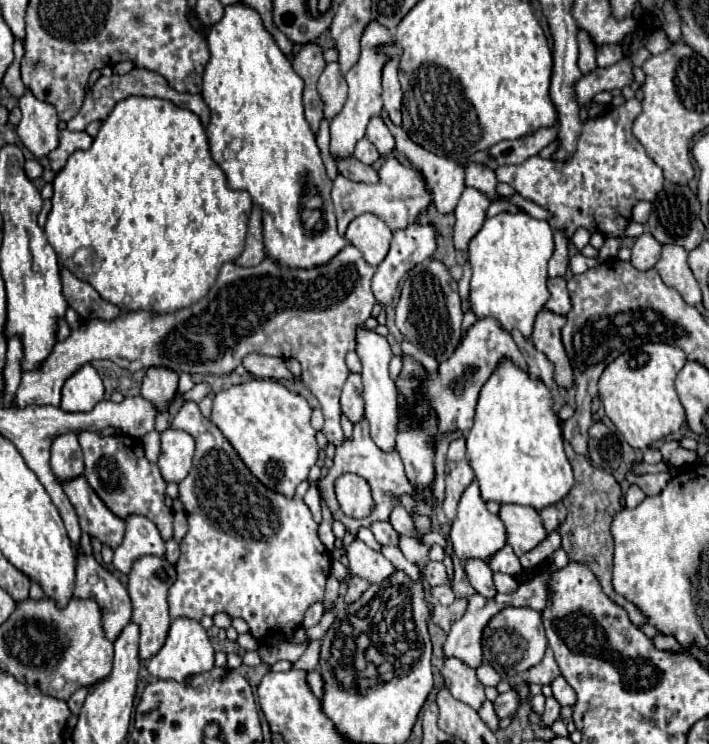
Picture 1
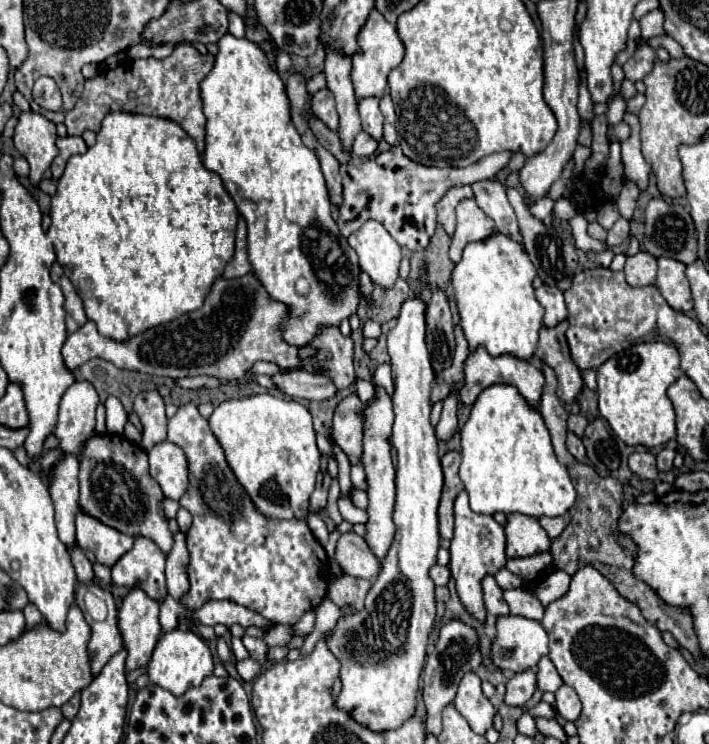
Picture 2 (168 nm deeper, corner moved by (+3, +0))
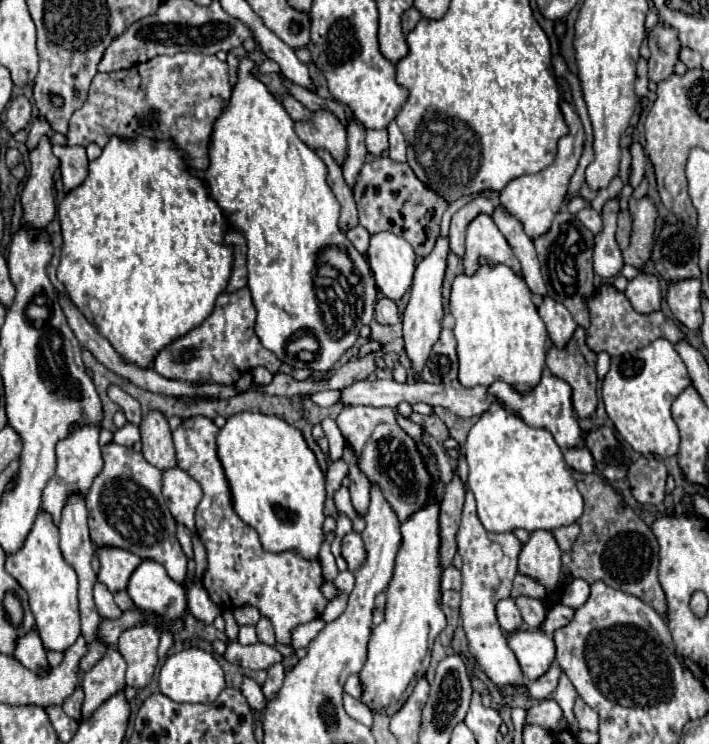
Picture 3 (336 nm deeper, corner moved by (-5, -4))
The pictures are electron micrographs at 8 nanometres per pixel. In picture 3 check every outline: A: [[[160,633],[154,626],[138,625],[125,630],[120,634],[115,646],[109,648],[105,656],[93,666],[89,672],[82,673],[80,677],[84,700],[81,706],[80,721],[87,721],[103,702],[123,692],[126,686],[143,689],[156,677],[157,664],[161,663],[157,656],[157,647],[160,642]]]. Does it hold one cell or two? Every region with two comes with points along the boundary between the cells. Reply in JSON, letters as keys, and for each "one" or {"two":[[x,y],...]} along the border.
{"A":{"two":[[115,646],[115,649],[125,662],[126,685]]}}

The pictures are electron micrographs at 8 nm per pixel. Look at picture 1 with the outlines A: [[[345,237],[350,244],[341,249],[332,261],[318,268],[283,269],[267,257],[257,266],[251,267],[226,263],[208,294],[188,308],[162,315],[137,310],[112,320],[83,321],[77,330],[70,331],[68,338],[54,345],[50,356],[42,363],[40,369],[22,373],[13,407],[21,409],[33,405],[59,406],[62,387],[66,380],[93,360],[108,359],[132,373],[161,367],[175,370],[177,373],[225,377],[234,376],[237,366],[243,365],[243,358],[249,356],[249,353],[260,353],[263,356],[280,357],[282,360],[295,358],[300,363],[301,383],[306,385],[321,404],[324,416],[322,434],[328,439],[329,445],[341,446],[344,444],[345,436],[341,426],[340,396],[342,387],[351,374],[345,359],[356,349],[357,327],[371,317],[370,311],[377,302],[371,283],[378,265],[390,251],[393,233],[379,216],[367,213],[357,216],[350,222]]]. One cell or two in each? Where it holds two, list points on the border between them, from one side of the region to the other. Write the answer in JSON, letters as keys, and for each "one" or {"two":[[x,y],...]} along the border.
{"A":{"two":[[350,244],[361,253],[363,259],[369,265],[376,267]]}}

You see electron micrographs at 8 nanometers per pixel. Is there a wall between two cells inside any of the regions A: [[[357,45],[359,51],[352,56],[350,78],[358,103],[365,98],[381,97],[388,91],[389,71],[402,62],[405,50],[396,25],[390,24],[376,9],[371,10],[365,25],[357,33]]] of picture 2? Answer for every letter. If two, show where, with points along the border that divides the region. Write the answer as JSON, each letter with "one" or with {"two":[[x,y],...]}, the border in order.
{"A":"one"}

